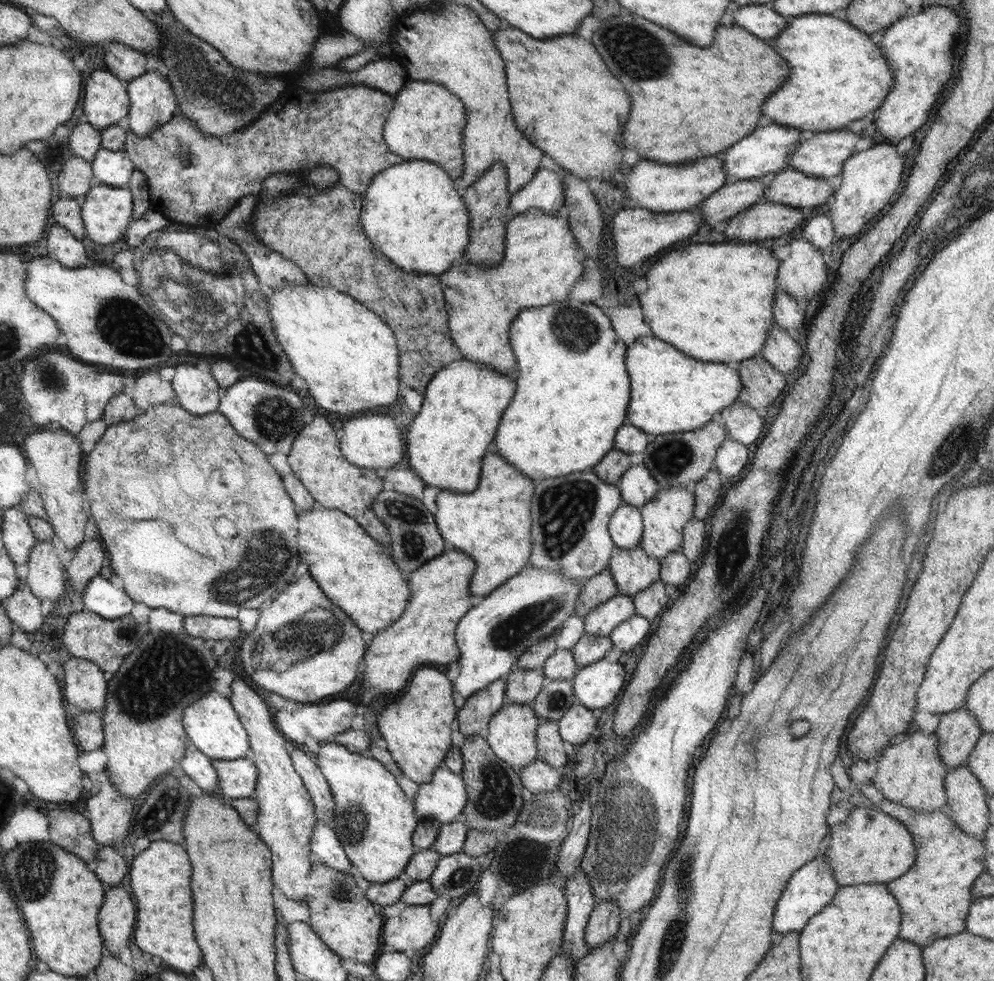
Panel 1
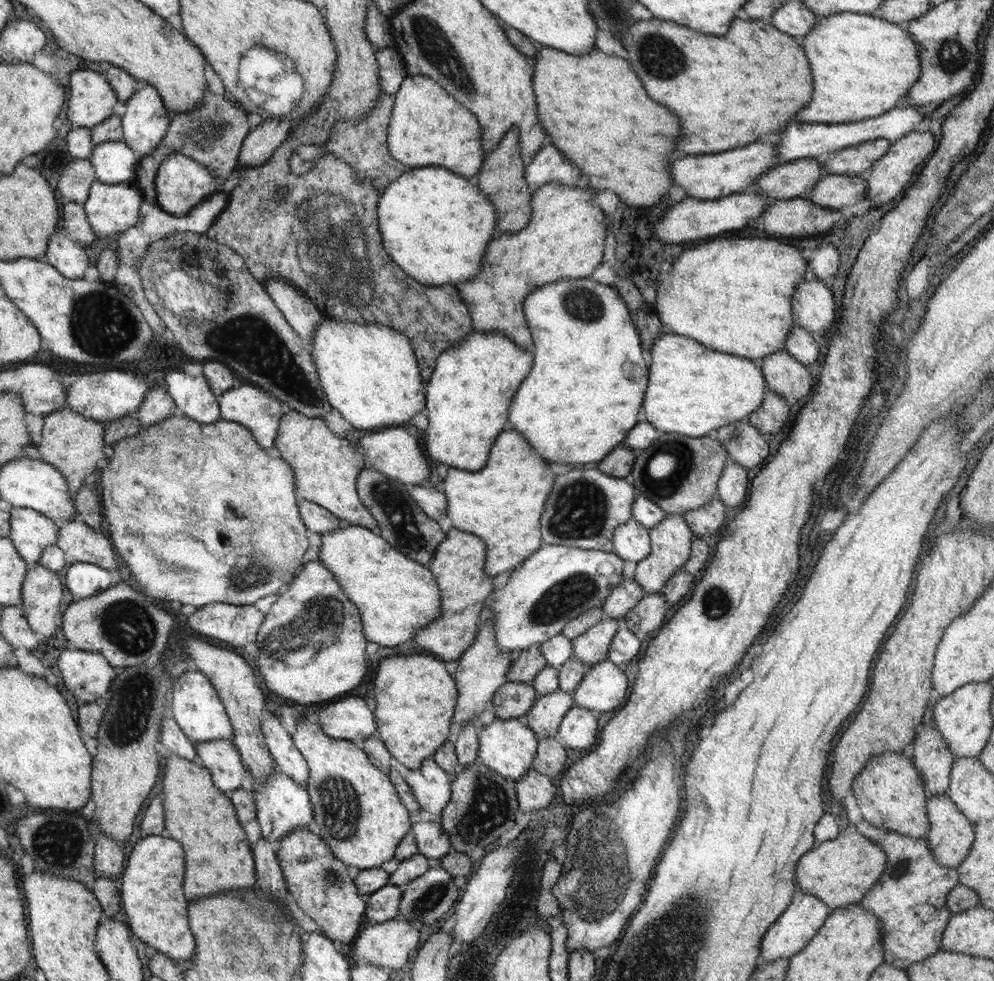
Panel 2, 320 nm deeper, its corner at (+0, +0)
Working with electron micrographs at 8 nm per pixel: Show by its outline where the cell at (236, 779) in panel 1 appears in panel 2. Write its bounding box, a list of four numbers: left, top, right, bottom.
[195,740,248,794]

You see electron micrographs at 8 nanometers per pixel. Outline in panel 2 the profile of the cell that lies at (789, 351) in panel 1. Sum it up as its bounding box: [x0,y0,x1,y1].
[760,350,812,400]

